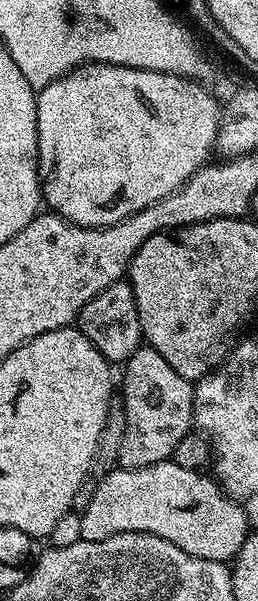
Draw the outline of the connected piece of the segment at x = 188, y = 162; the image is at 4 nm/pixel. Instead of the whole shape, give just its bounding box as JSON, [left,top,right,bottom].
[37,62,221,226]

